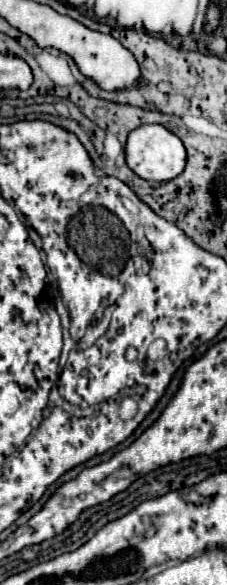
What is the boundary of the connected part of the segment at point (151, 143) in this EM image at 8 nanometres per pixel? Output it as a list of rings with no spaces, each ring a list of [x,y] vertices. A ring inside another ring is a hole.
[[[142,125],[130,131],[124,151],[128,167],[146,181],[170,181],[180,175],[186,165],[186,151],[182,141],[162,125]]]

